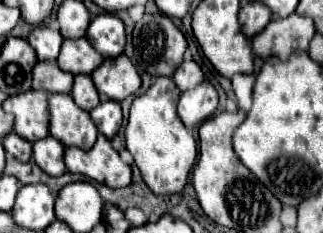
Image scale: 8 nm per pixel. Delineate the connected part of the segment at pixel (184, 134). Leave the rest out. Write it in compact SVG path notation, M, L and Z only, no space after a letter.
M158 77L156 83L144 95L134 99L126 125L126 149L132 153L144 183L156 195L182 193L188 173L198 155L194 137L188 133L180 117L176 115L178 97L180 89L176 89L174 81L170 77Z

